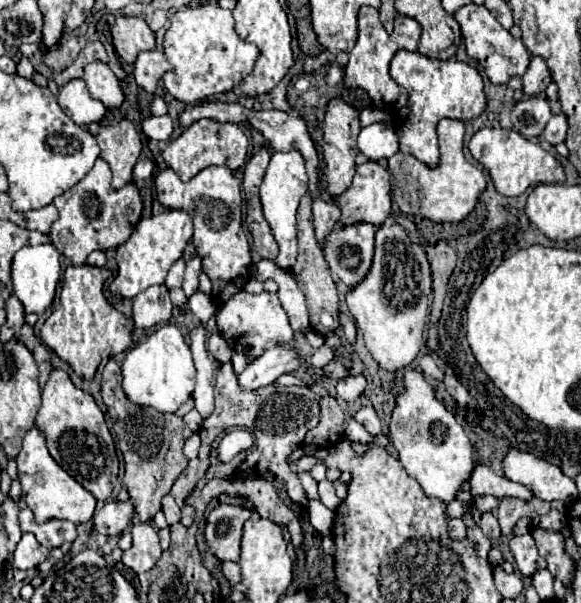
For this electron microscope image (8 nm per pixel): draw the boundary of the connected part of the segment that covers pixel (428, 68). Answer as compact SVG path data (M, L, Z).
M398 50L390 62L390 76L408 90L408 104L400 110L396 120L396 132L400 138L400 152L412 154L428 166L436 166L440 160L436 124L442 118L470 120L482 114L486 108L484 82L480 72L456 58L432 60L420 52Z

